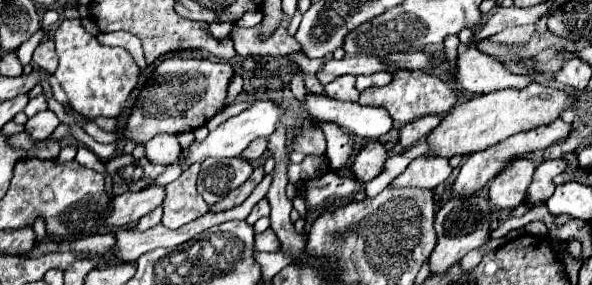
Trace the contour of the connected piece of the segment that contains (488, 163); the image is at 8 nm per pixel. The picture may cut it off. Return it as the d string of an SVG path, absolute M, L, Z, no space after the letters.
M559 118L559 120L551 122L551 124L545 124L545 126L527 130L527 132L513 134L513 136L505 138L503 142L499 142L499 144L487 148L487 150L481 150L481 152L471 154L471 156L461 164L457 182L453 184L453 196L469 196L471 192L477 192L477 190L483 188L489 180L493 180L511 160L521 158L521 156L527 156L527 154L533 154L533 152L539 152L539 150L545 150L545 148L549 148L549 146L553 146L553 144L559 144L559 142L567 140L569 132L571 132L571 124L565 124L565 122Z

